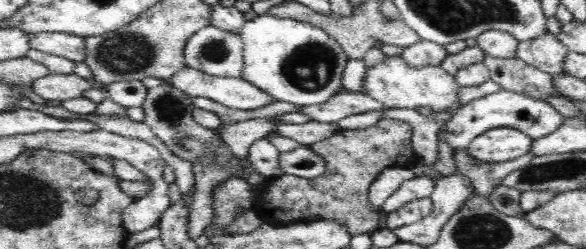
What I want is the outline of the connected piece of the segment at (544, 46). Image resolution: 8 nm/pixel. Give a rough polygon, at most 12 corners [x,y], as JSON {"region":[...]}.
{"region":[[555,35],[519,42],[516,57],[555,76],[569,53]]}

